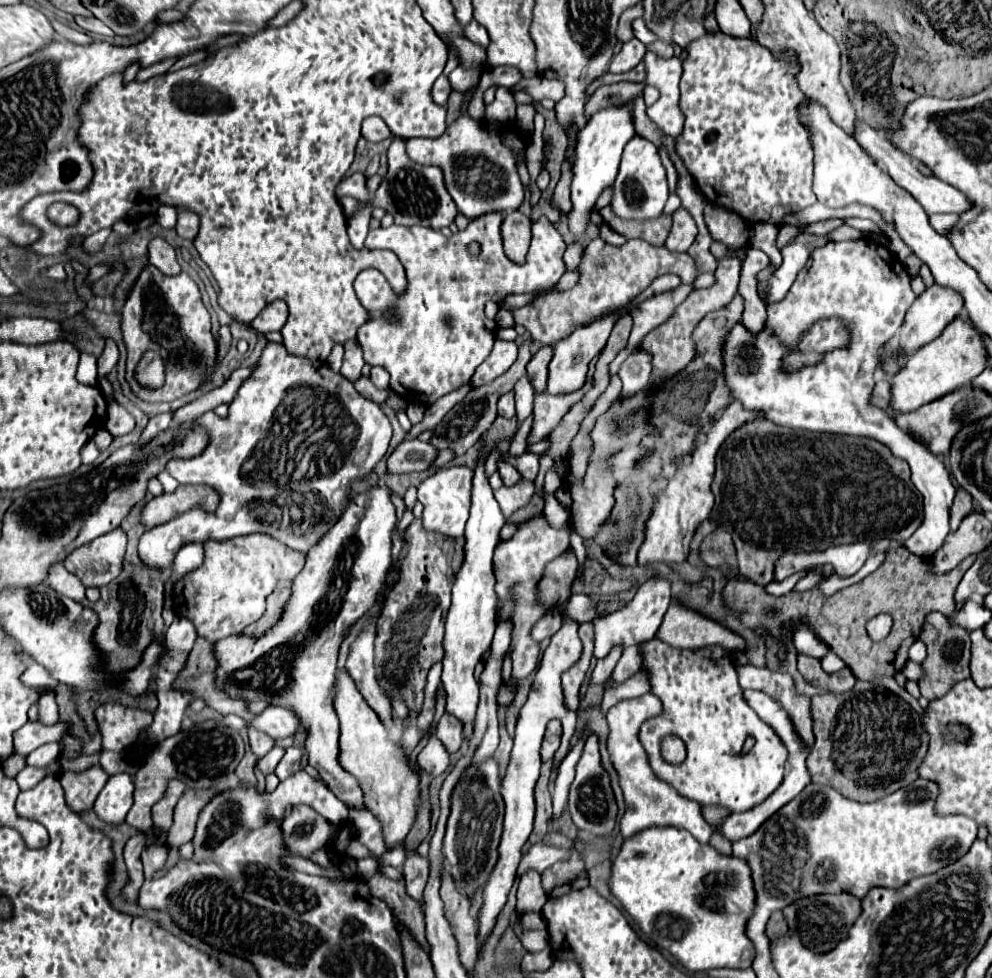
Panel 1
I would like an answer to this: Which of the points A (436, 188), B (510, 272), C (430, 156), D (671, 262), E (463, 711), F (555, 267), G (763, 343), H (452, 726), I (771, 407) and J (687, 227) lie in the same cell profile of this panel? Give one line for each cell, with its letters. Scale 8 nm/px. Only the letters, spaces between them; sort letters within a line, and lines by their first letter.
A
B F
C
D
E
G I
H
J

